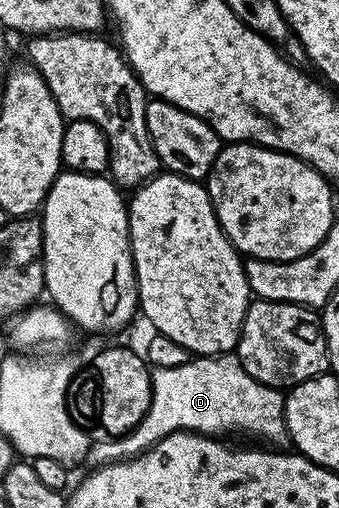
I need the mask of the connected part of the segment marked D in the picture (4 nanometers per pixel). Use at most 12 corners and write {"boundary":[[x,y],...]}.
{"boundary":[[235,354],[155,368],[133,431],[89,464],[132,459],[175,431],[289,442],[285,392]]}

